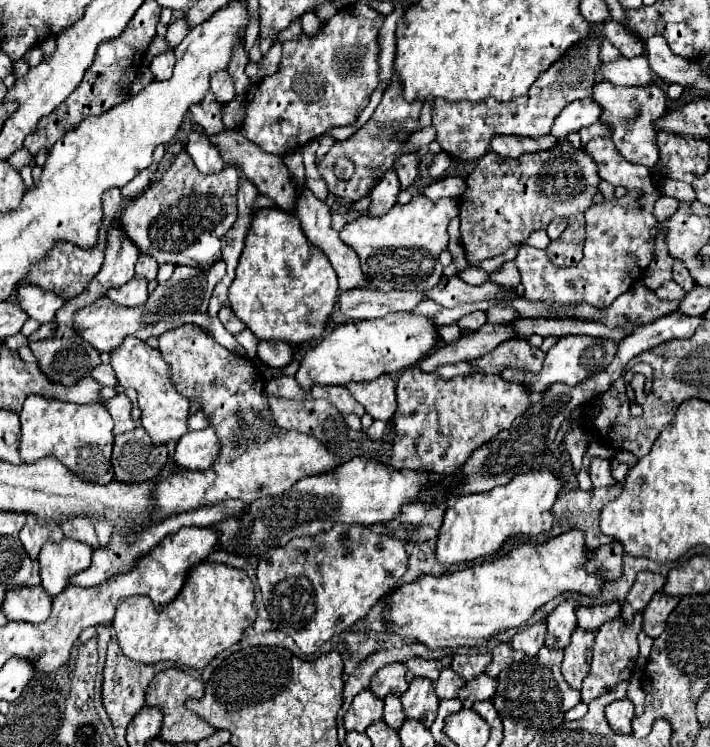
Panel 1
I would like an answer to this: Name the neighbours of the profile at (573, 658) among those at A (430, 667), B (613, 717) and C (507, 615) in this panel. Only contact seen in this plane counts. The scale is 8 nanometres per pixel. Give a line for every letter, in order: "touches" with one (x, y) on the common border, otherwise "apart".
A: apart
B: apart
C: apart

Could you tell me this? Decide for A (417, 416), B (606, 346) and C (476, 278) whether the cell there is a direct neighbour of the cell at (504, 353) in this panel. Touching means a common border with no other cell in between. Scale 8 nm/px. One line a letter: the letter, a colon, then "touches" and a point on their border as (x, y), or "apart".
A: touches (488, 373)
B: touches (541, 367)
C: apart

